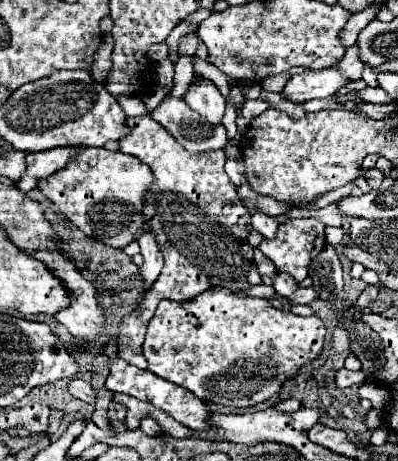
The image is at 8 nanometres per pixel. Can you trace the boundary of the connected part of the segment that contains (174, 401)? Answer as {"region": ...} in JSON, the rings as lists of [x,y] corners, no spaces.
{"region":[[[113,359],[109,363],[109,375],[107,375],[107,381],[105,381],[107,389],[113,391],[113,393],[123,393],[123,395],[131,395],[139,401],[145,401],[145,403],[151,403],[153,407],[169,413],[175,421],[179,421],[181,425],[189,427],[189,429],[197,429],[197,431],[203,431],[207,429],[207,417],[211,415],[207,411],[207,405],[197,399],[191,391],[179,387],[179,385],[173,385],[161,377],[155,377],[151,371],[147,369],[139,369],[135,365],[129,365],[127,361],[123,359]]]}

